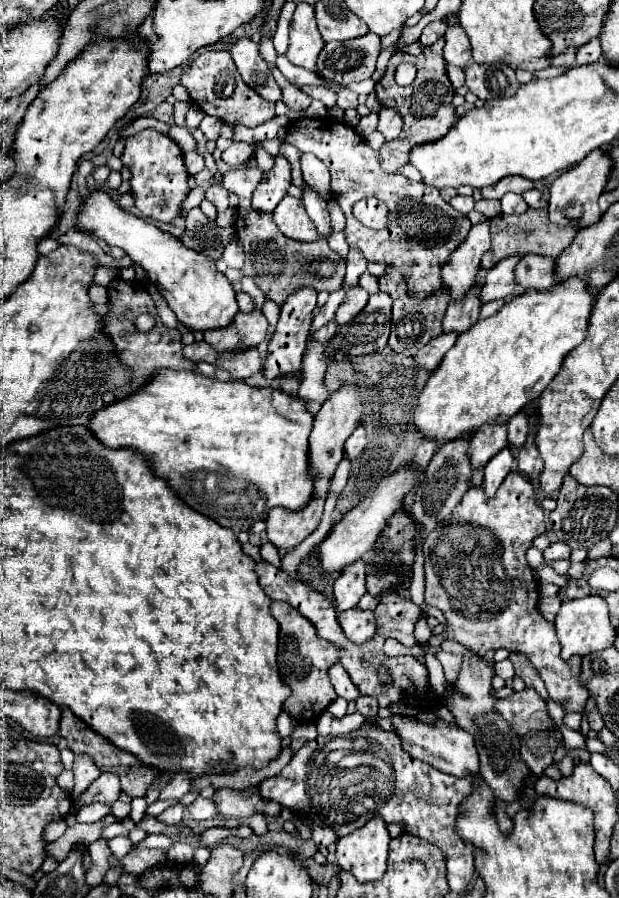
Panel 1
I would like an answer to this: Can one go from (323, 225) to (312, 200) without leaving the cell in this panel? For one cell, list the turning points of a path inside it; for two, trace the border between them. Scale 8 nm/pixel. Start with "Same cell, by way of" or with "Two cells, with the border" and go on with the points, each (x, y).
Same cell, by way of (316, 213)

